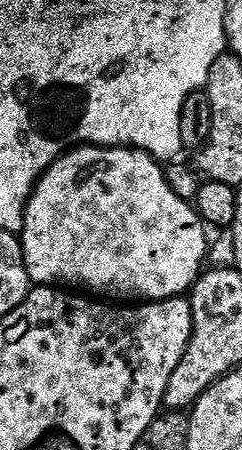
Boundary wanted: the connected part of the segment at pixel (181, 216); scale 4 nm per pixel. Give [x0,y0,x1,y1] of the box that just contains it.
[22,146,209,302]

